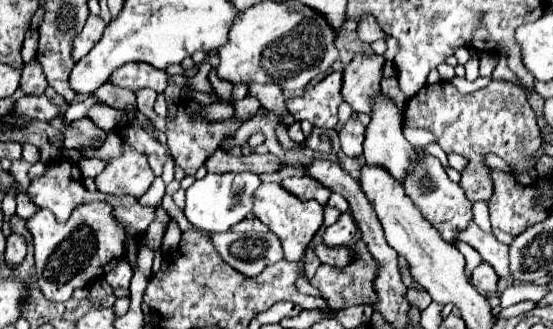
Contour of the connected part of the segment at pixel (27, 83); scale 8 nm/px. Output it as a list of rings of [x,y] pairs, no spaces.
[[[33,59],[31,63],[27,63],[23,67],[23,73],[21,73],[21,83],[19,83],[19,89],[23,93],[31,93],[31,95],[39,95],[39,93],[45,93],[47,89],[47,79],[43,75],[43,69],[41,65]]]

